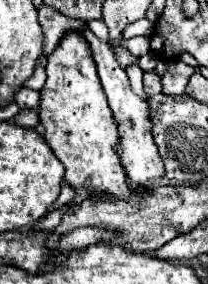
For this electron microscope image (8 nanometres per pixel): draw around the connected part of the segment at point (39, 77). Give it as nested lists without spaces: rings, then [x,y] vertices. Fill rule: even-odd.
[[[38,65],[38,67],[36,67],[36,71],[32,73],[32,77],[24,83],[24,87],[30,87],[30,89],[40,91],[40,87],[44,85],[44,81],[46,81],[46,69],[44,69],[42,65]]]

